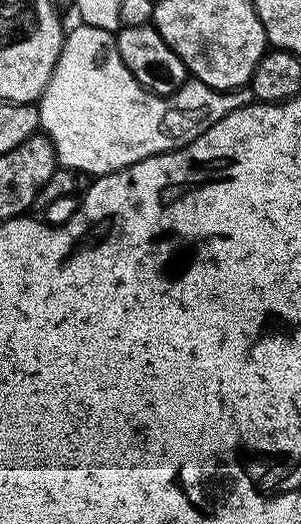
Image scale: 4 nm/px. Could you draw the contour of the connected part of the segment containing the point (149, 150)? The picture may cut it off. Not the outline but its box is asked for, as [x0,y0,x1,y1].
[39,22,254,178]

